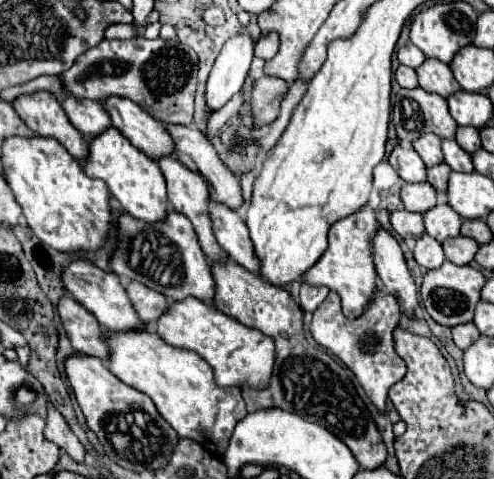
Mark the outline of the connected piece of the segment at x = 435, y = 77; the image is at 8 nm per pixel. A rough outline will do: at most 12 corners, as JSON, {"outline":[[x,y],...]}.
{"outline":[[438,59],[416,67],[422,89],[444,99],[460,91],[450,67]]}

